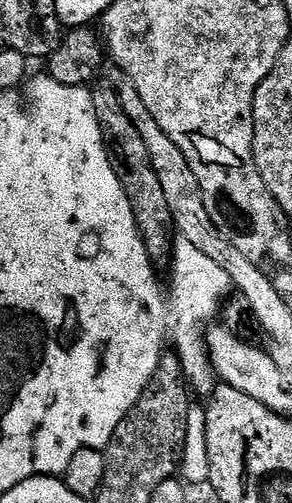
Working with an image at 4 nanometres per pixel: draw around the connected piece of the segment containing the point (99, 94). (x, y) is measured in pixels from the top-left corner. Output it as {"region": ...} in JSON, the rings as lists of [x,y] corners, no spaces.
{"region":[[[114,85],[99,86],[91,90],[93,96],[93,112],[97,112],[97,124],[101,124],[101,136],[107,149],[107,159],[111,161],[113,172],[117,172],[117,180],[125,188],[125,196],[129,196],[129,204],[133,208],[135,223],[139,229],[141,240],[152,260],[170,259],[177,241],[175,221],[169,212],[169,203],[165,200],[165,191],[161,188],[161,180],[157,180],[157,172],[153,172],[153,160],[149,160],[149,148],[145,148],[145,140],[141,140],[141,132],[137,132],[137,124],[129,120],[125,108],[121,108],[121,96],[117,96]]]}

